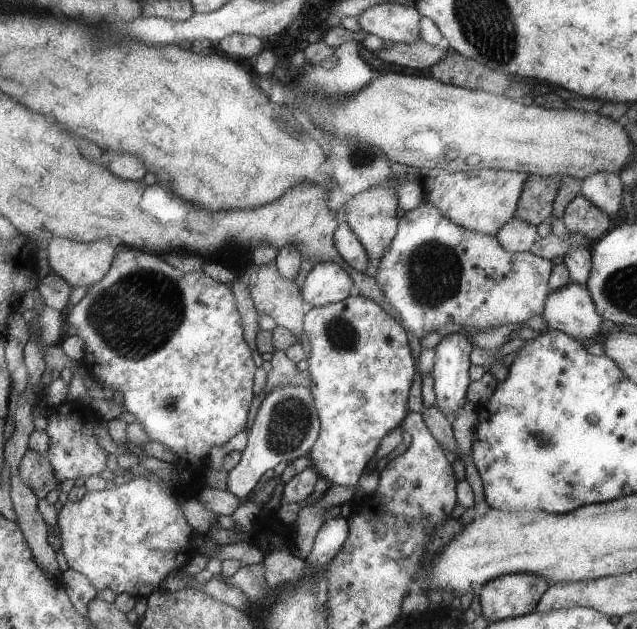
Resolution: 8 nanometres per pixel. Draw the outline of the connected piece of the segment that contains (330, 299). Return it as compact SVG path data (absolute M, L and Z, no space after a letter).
M340 262L316 264L301 287L306 305L322 307L345 300L356 291L351 275Z

